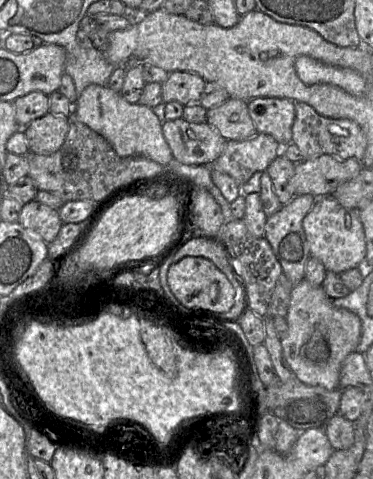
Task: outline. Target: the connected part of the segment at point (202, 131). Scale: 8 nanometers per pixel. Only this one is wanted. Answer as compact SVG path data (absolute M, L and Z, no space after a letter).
M168 120L162 130L173 157L187 165L212 165L222 154L226 143L226 139L207 121Z

